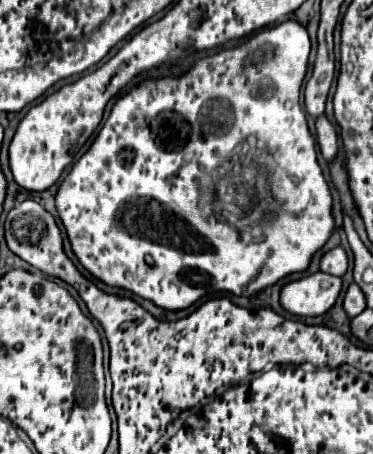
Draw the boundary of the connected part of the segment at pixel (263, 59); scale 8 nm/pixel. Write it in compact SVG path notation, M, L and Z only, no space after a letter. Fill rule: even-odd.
M290 18L290 20L284 20L282 24L276 24L272 28L256 32L254 36L246 38L242 44L238 44L234 48L226 48L226 50L220 50L220 52L216 52L212 56L196 60L178 78L158 78L158 80L146 78L146 80L138 82L134 88L130 88L124 96L120 96L116 100L116 104L112 106L110 116L104 122L102 130L98 132L96 140L86 150L86 154L72 166L72 170L60 182L58 192L56 192L56 210L58 210L58 216L60 216L62 224L64 224L64 228L66 228L72 252L76 254L80 264L96 280L104 282L106 286L128 290L128 292L132 292L132 294L136 294L140 298L146 298L146 300L154 302L156 306L160 306L164 310L170 310L170 312L178 312L178 310L190 308L200 298L212 296L212 294L218 294L218 292L234 292L238 296L253 296L264 290L264 288L268 288L268 286L274 286L276 282L280 282L282 278L286 278L286 276L290 276L294 272L304 272L310 266L312 256L328 242L328 238L330 238L330 234L332 234L332 230L336 226L334 218L332 218L332 194L330 194L328 182L326 182L326 178L322 174L322 168L320 168L320 164L316 160L315 138L308 130L306 112L300 106L300 88L302 88L302 82L306 78L306 72L308 72L308 56L310 56L308 32L306 32L306 28L302 24L298 24L298 20ZM216 122L222 122L222 132L210 128L210 124L216 124ZM252 136L254 136L256 148L264 148L264 150L274 150L276 152L276 162L280 166L280 172L286 172L292 178L290 180L290 188L282 190L282 196L284 196L286 202L282 204L278 218L270 224L270 246L262 246L263 242L254 242L256 234L250 232L248 226L242 226L242 228L238 228L234 224L228 226L226 222L220 220L220 200L236 200L236 194L242 194L242 184L234 186L234 192L228 198L222 198L222 196L214 194L214 184L218 184L218 180L222 180L222 184L224 184L224 180L228 178L226 186L230 186L230 158L238 158L240 166L242 166L244 158L242 158L240 152L248 152L250 150L248 142L250 142ZM146 256L150 256L154 260L154 266L146 264Z

